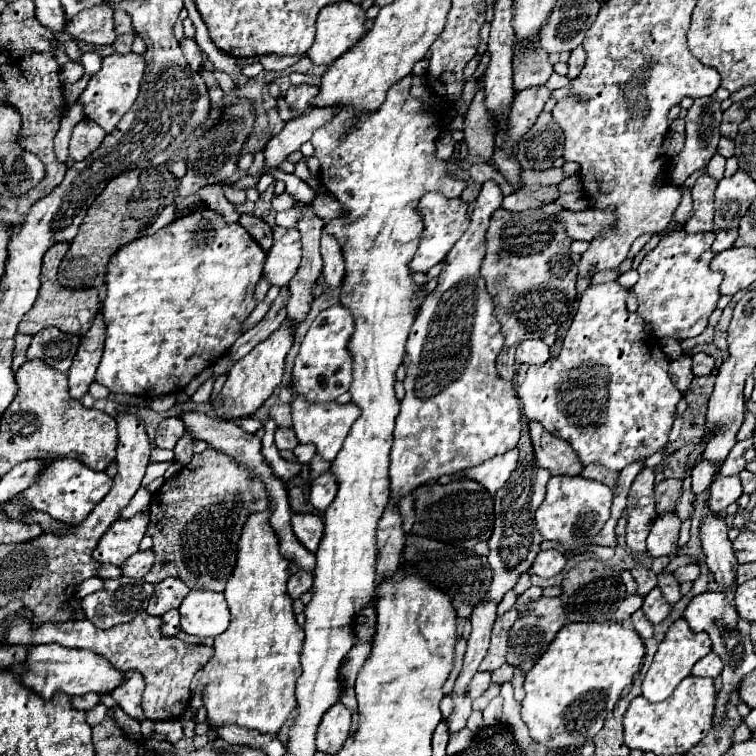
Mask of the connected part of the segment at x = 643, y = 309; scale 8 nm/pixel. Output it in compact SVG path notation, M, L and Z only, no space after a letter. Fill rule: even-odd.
M677 229L661 237L659 245L649 251L639 265L639 281L631 289L637 297L637 313L647 325L651 325L655 337L673 337L687 339L705 331L707 319L717 307L721 273L709 269L713 259L711 243L715 233L685 233Z

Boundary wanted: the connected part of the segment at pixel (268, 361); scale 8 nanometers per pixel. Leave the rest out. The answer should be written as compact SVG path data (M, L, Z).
M285 319L277 331L273 331L265 341L255 345L253 351L249 351L249 355L245 355L243 359L239 359L231 367L231 371L227 373L227 381L225 381L221 393L217 395L215 403L213 403L213 409L215 409L217 417L239 419L239 417L255 413L261 407L261 403L281 383L285 355L289 353L291 345L293 345L293 339L295 339L295 325L289 319Z

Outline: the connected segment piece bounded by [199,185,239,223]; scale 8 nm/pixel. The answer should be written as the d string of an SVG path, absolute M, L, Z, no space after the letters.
M207 185L205 189L199 191L201 199L207 201L207 205L211 205L213 211L221 213L225 217L225 221L239 221L239 213L235 211L233 203L229 203L221 191L221 185Z

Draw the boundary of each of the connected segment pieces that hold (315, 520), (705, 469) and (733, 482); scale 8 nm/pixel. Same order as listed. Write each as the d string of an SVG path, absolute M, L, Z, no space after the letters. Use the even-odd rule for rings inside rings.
M295 513L291 517L291 525L293 525L297 539L309 551L317 551L319 539L323 535L323 519L319 515L311 515L311 513Z
M699 461L691 469L691 489L695 495L701 495L713 481L713 475L717 473L717 467L711 465L709 461Z
M737 475L733 477L717 477L711 485L711 497L709 497L709 507L719 513L727 505L735 503L741 497L741 481Z

